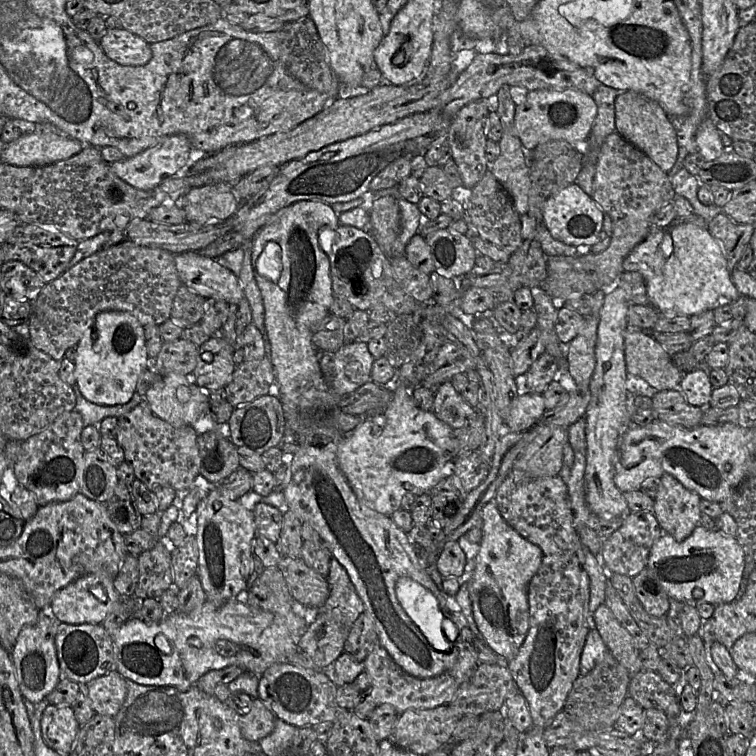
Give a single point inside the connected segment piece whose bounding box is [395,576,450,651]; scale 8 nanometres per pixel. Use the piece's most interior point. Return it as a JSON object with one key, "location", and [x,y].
{"location":[421,605]}

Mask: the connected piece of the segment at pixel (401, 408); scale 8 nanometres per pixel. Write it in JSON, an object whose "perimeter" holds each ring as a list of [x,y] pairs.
{"perimeter":[[[397,389],[384,414],[370,416],[350,433],[344,433],[337,449],[339,467],[358,499],[367,507],[391,516],[401,509],[405,495],[427,493],[444,476],[452,474],[457,453],[457,439],[454,429],[438,419],[433,411],[420,409],[413,401],[408,389]]]}

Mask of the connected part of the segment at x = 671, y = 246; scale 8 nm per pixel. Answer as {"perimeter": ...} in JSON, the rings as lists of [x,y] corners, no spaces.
{"perimeter":[[[675,223],[669,227],[652,227],[647,237],[626,256],[623,270],[639,272],[646,283],[650,305],[659,313],[692,317],[713,310],[719,303],[733,302],[741,294],[732,281],[724,251],[705,226],[694,223]]]}

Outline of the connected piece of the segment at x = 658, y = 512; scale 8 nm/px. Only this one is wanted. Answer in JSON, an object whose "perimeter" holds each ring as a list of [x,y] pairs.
{"perimeter":[[[668,473],[663,474],[659,480],[654,498],[654,514],[663,532],[677,541],[683,541],[700,524],[701,497]]]}

